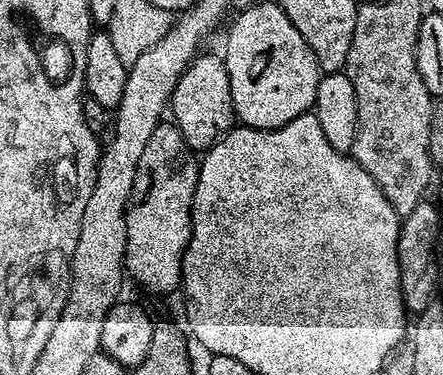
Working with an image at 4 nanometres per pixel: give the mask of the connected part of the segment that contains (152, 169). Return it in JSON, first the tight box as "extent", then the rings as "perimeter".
{"extent":[124,121,199,295],"perimeter":[[[163,121],[148,137],[136,181],[126,204],[126,262],[124,271],[154,295],[177,292],[182,286],[182,258],[190,244],[190,224],[199,160],[173,122]]]}

